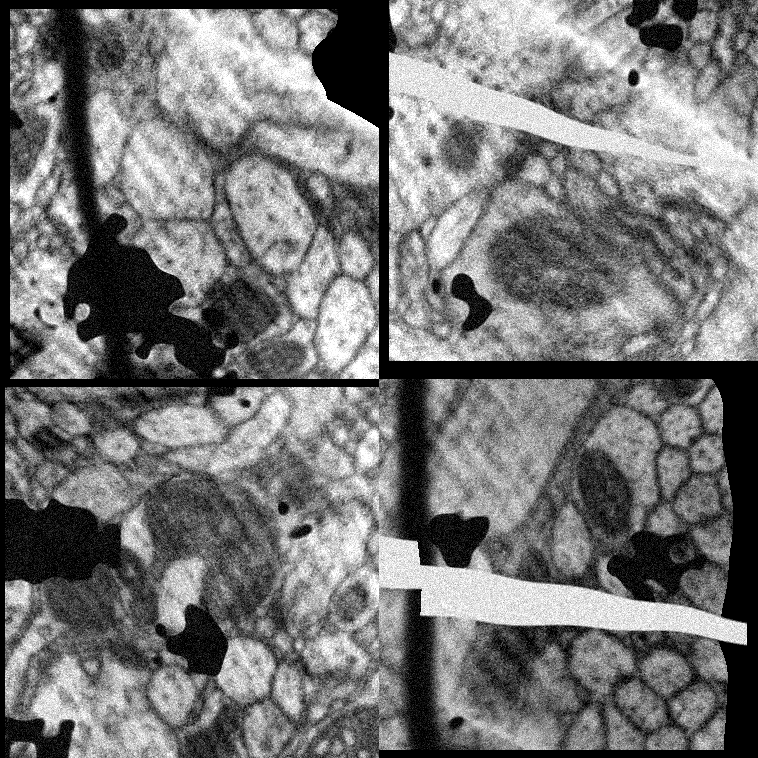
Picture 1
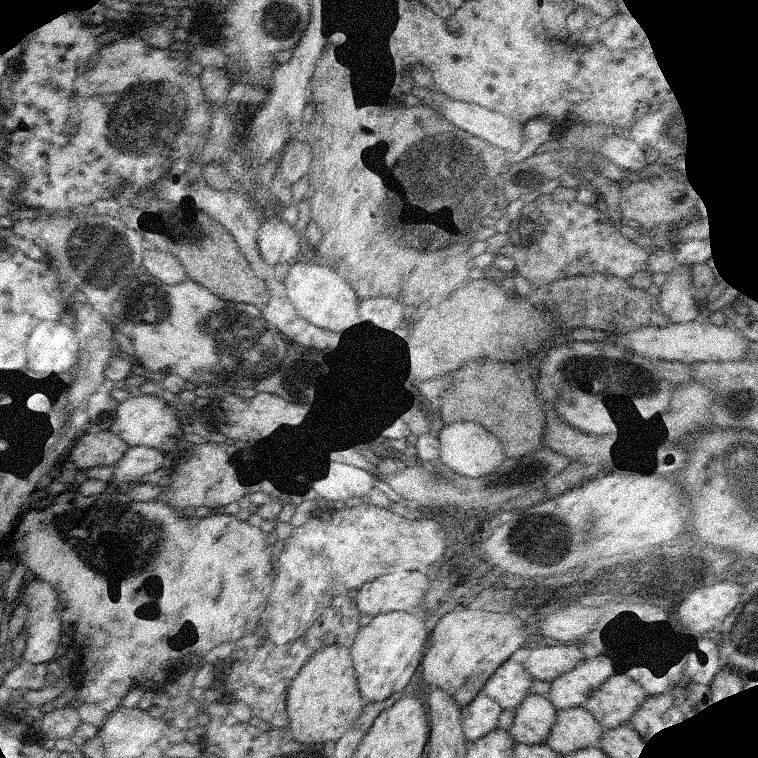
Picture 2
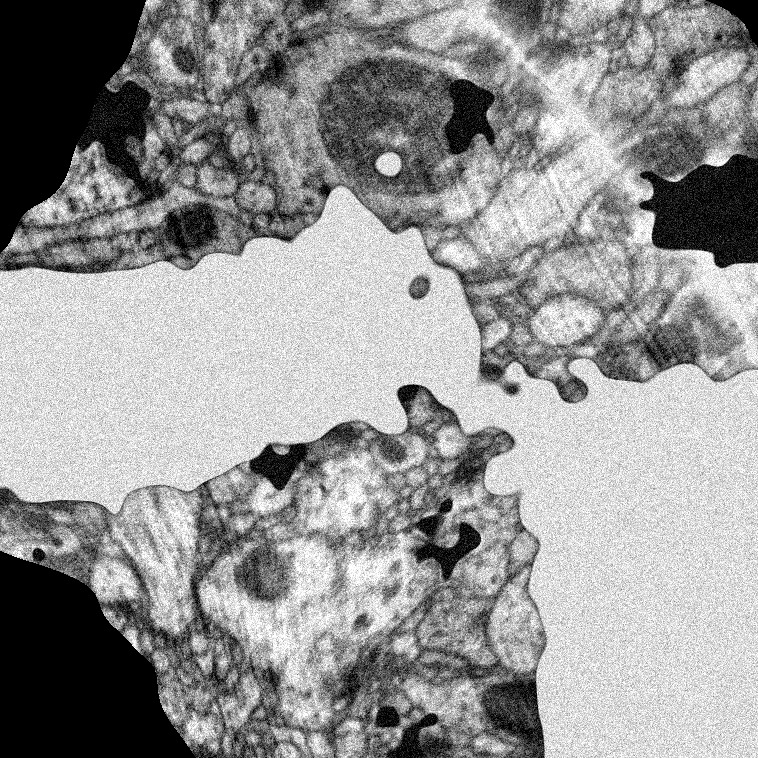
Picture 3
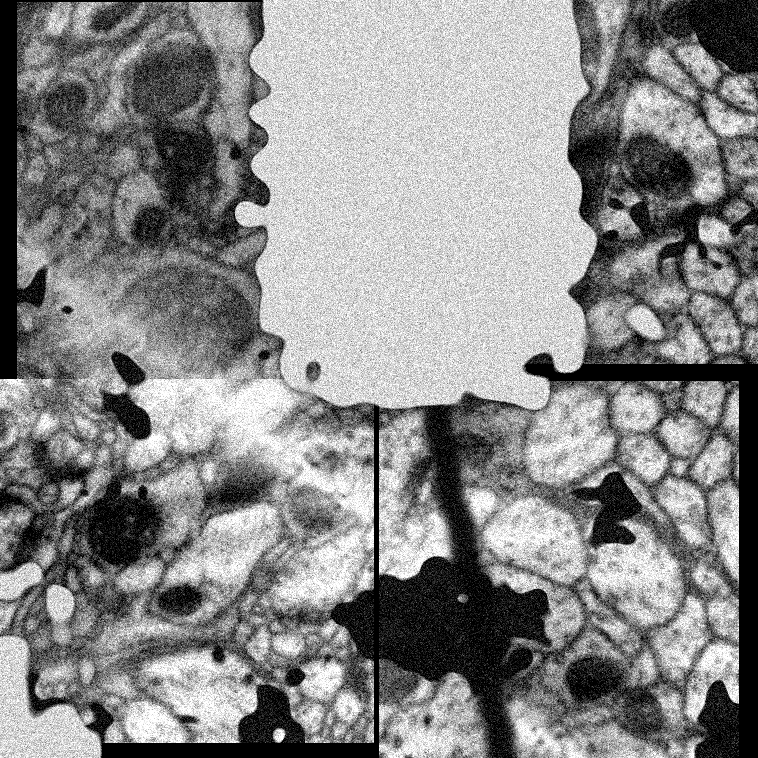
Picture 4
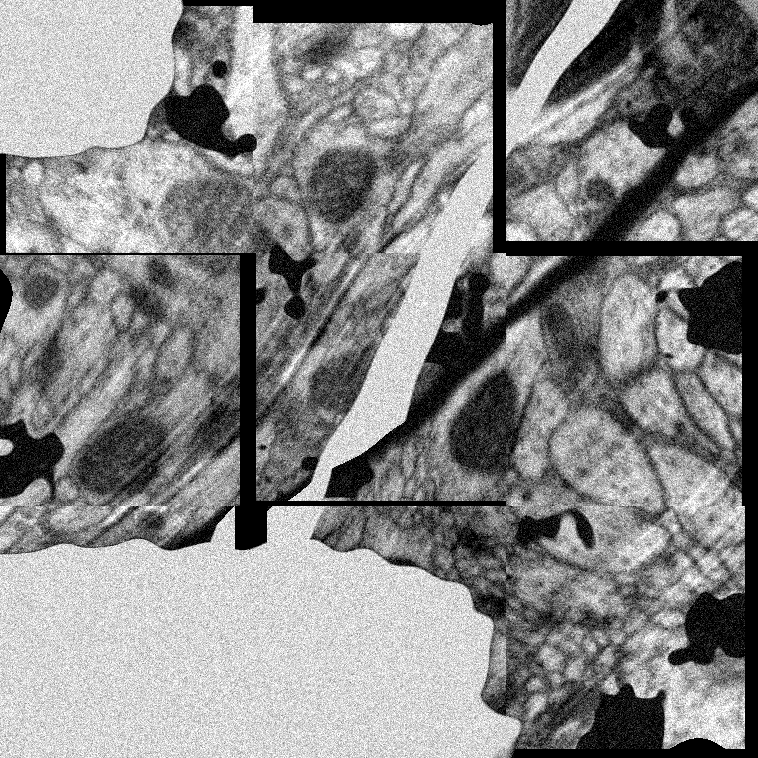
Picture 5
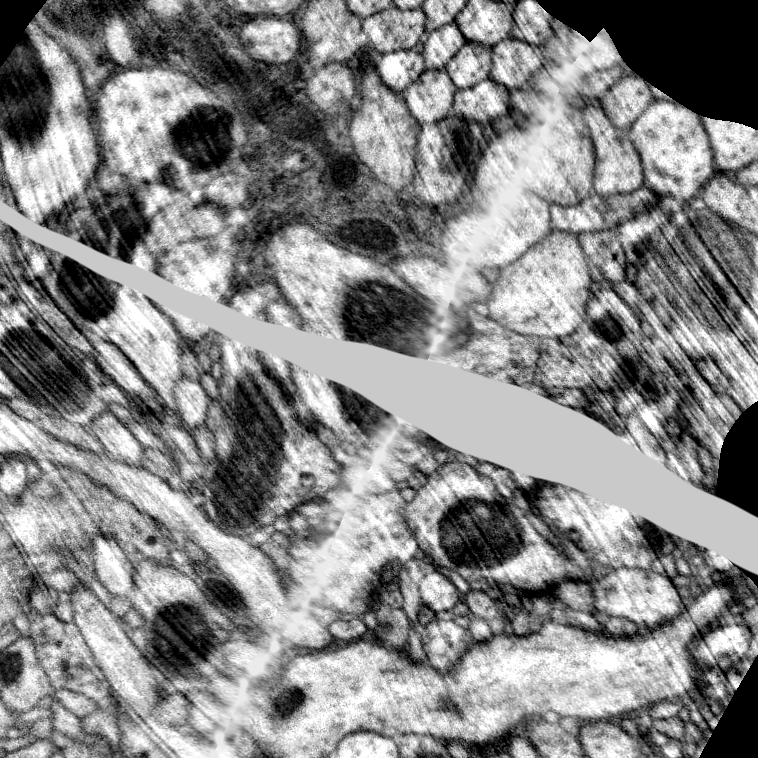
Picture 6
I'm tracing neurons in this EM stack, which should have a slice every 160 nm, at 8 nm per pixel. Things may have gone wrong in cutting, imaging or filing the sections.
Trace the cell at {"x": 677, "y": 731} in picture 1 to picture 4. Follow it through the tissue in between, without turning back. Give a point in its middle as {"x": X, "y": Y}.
{"x": 705, "y": 395}

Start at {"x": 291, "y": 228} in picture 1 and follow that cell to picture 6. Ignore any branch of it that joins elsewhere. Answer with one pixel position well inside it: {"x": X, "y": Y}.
{"x": 554, "y": 150}

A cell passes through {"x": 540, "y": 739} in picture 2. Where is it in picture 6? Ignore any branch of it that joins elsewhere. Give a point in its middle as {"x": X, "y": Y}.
{"x": 471, "y": 63}

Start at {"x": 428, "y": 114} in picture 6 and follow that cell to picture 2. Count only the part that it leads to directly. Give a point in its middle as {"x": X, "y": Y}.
{"x": 547, "y": 661}

